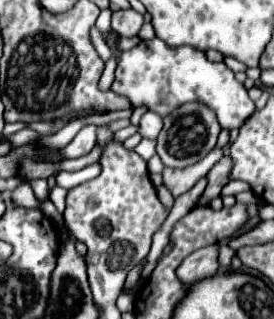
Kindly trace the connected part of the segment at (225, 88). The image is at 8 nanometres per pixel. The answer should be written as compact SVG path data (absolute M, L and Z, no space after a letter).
M160 38L142 40L132 50L120 54L110 90L126 96L132 108L146 106L160 116L170 114L170 110L176 110L176 106L186 102L206 102L206 106L216 112L222 130L240 128L254 112L254 102L248 98L244 84L234 78L234 72L226 68L224 62L208 62L204 52L190 46L168 48Z

